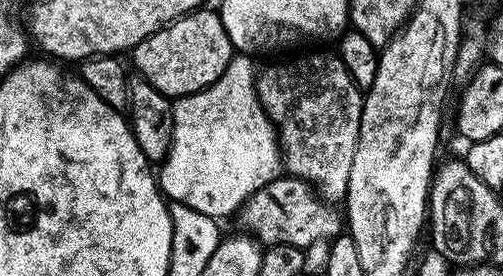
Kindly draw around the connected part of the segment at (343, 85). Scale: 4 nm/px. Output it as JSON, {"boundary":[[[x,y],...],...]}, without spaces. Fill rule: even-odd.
{"boundary":[[[337,53],[306,54],[257,71],[258,95],[278,131],[287,175],[313,186],[320,198],[338,204],[346,197],[352,159],[360,140],[363,91],[348,76]]]}

